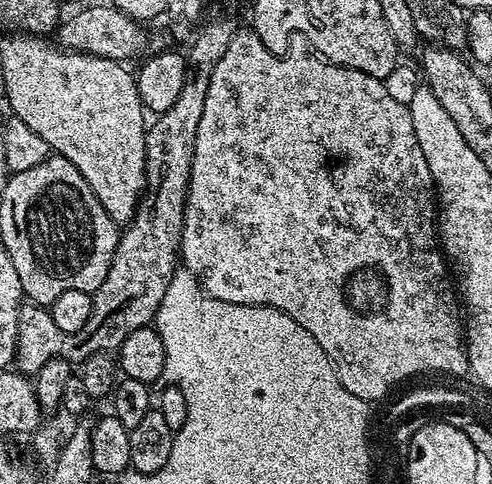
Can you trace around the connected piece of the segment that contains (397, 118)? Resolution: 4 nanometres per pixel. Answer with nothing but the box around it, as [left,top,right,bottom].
[179,28,469,404]

